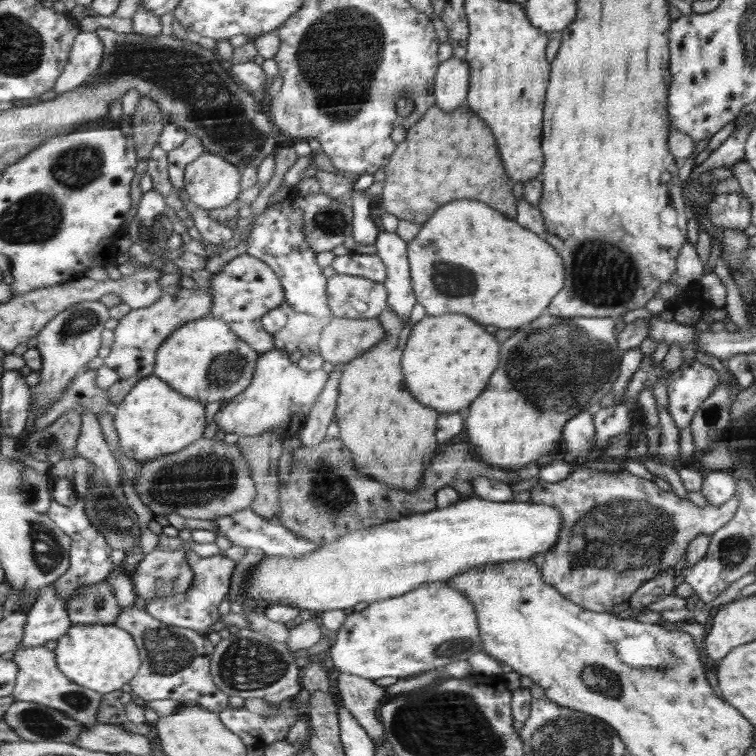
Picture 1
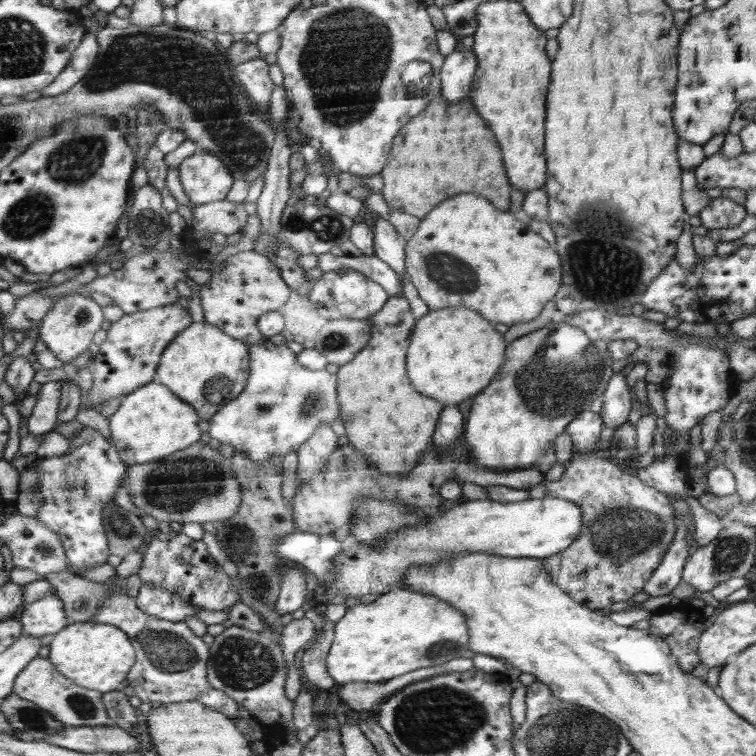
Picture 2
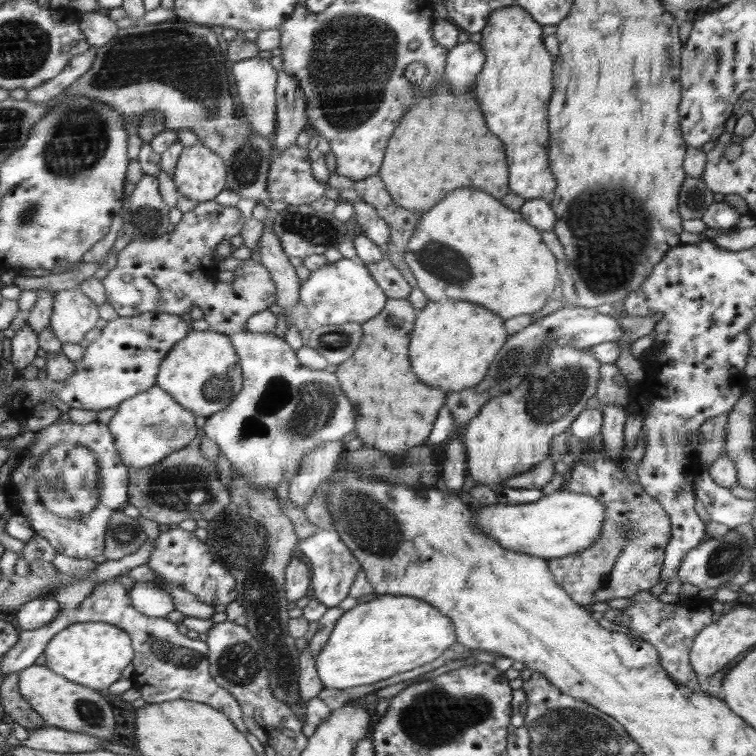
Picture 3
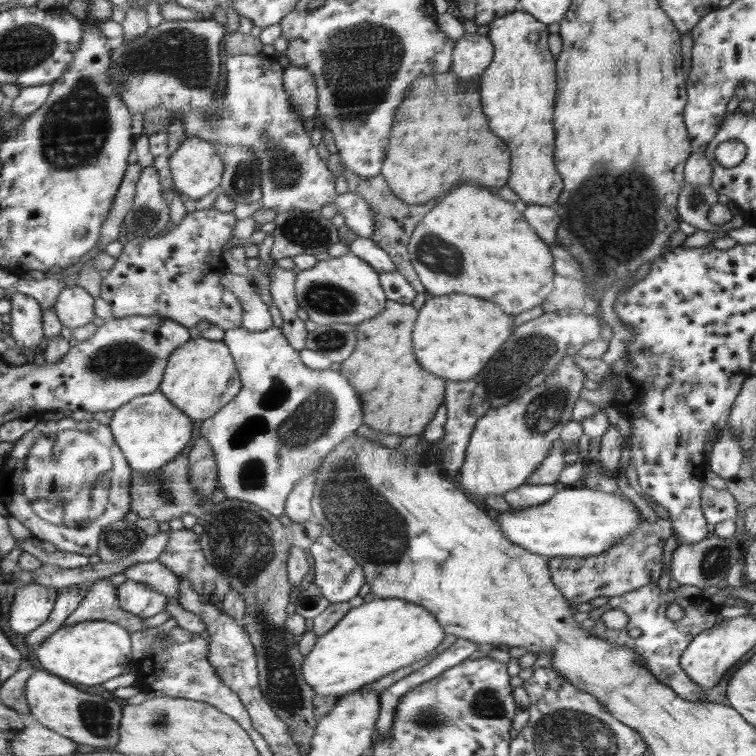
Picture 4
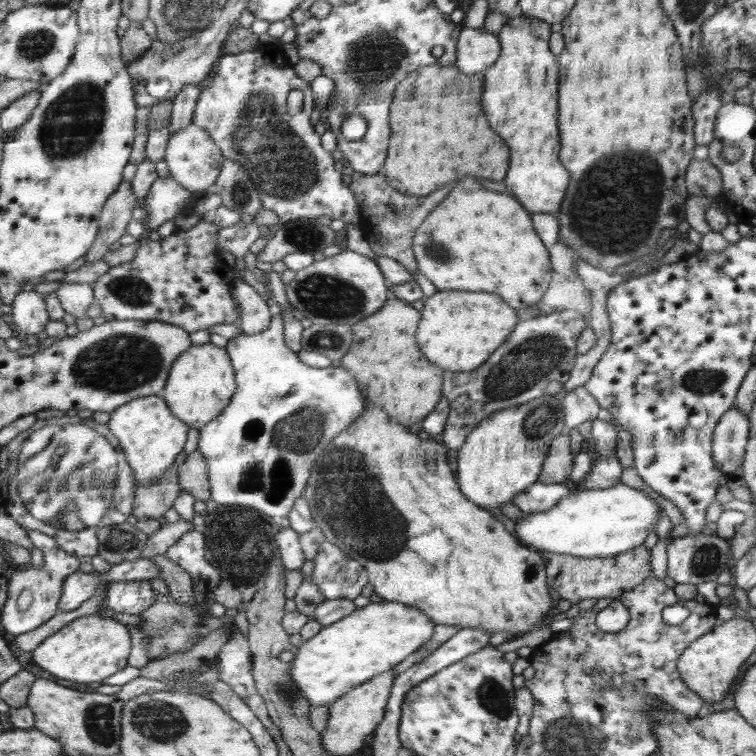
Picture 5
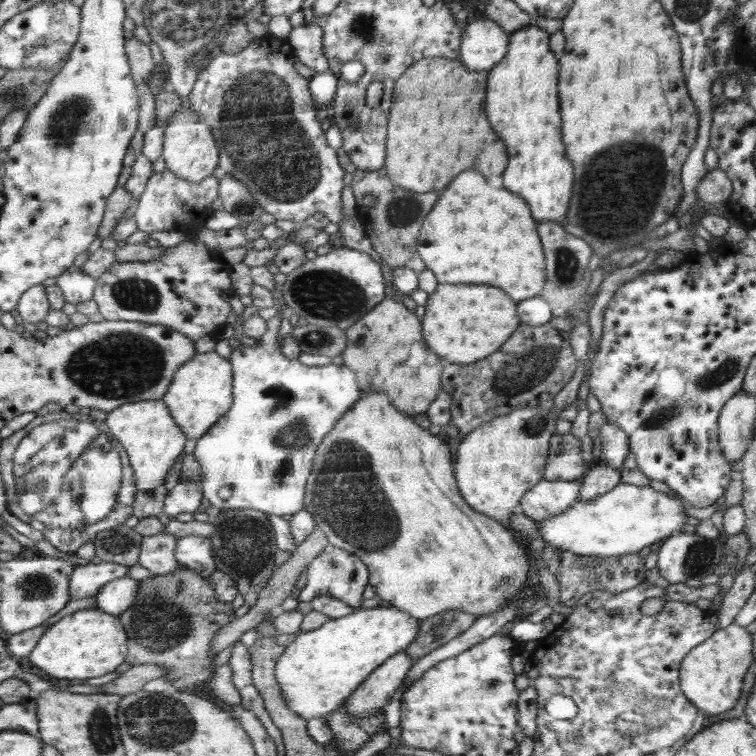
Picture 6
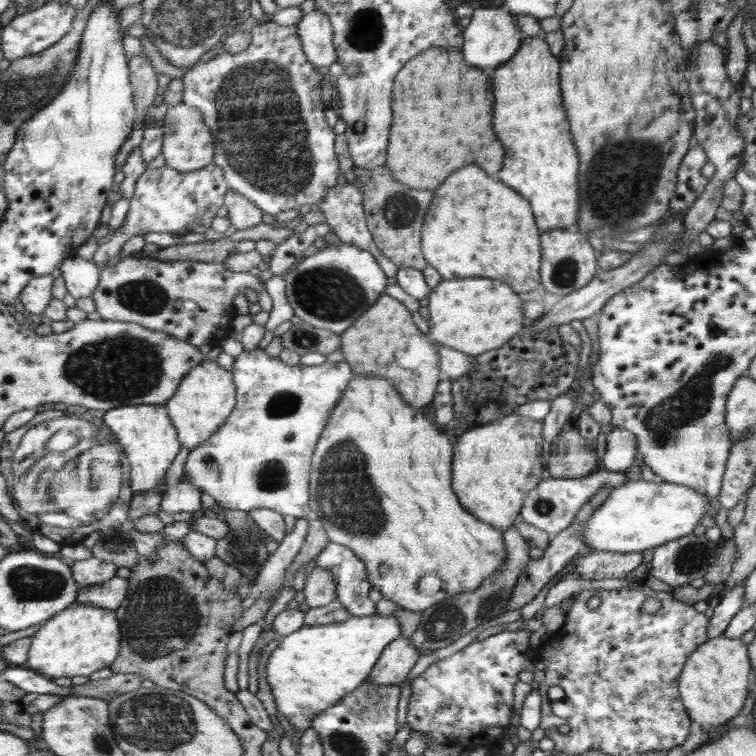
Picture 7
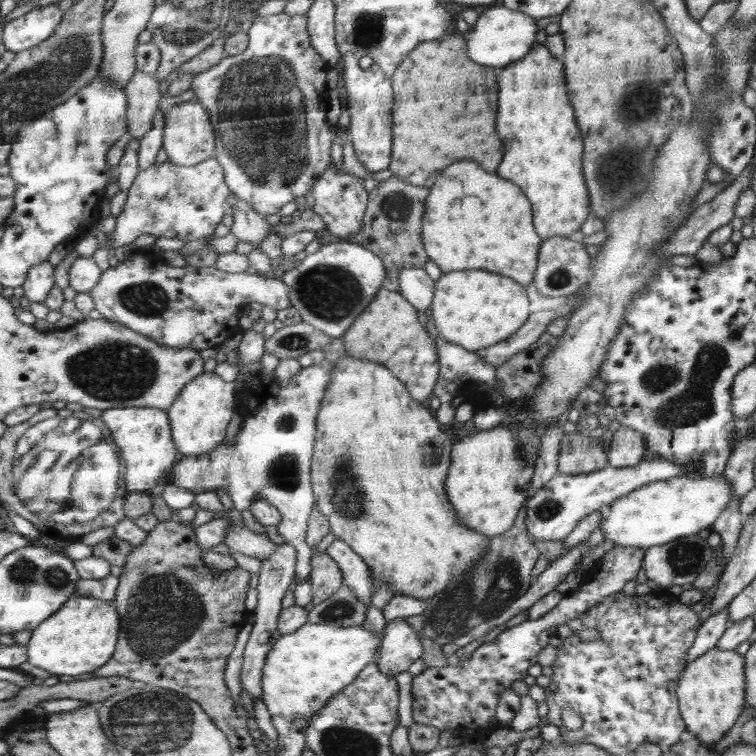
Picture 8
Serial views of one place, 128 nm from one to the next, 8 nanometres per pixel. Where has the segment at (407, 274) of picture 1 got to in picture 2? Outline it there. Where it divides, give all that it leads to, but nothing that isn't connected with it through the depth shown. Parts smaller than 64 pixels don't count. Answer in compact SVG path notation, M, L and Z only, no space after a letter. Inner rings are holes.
M379 214L374 216L373 242L377 258L386 262L400 278L400 283L405 286L409 281L405 272L405 249L408 240L397 234L396 228Z

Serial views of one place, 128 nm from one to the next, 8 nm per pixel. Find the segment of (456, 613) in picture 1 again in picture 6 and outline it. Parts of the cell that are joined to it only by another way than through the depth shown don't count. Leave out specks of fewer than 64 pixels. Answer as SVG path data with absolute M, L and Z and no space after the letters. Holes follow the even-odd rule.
M396 607L366 608L330 619L316 630L302 631L286 646L275 676L290 711L306 720L341 707L378 666L417 640L422 619Z

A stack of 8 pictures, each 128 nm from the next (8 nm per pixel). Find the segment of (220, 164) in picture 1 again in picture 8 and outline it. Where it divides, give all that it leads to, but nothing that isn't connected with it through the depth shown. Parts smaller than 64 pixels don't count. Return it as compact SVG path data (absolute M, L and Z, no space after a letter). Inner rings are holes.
M186 101L178 105L174 105L167 112L165 143L164 149L169 155L168 160L184 166L196 166L203 162L209 161L210 158L216 157L217 154L217 127L214 126L213 118L211 117L208 107L202 101Z

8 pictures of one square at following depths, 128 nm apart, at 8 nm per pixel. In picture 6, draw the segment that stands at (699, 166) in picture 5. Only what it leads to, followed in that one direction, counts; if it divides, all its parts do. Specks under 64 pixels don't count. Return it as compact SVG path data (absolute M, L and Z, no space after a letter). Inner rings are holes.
M720 168L708 170L708 174L700 180L696 193L699 200L712 205L725 205L728 203L732 192L732 181Z

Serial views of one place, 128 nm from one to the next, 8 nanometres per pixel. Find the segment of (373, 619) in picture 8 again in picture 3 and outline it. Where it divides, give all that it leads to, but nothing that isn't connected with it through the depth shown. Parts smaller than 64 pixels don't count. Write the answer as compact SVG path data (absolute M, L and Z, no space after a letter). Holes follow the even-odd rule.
M319 529L314 536L302 540L298 545L298 550L308 558L310 566L312 566L311 596L314 596L328 608L338 606L344 598L348 598L348 591L360 572L361 564L346 548L346 544L340 540L338 532Z

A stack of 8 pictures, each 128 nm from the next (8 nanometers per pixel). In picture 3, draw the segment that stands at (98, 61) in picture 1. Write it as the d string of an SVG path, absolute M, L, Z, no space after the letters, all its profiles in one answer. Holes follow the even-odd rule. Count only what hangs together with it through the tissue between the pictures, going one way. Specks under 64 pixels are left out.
M93 45L90 50L86 50L84 54L80 54L80 56L74 58L66 67L66 70L63 70L62 74L59 74L54 80L29 90L27 100L38 102L38 104L46 104L46 102L58 98L60 94L70 89L70 86L73 86L76 81L80 80L80 78L94 67L97 54L98 47Z

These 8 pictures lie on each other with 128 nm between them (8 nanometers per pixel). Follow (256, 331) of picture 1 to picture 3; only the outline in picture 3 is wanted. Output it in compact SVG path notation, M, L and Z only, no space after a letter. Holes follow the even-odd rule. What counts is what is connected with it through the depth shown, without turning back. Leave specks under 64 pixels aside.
M216 199L200 203L192 212L183 216L174 233L166 234L154 241L132 241L118 255L117 267L103 280L109 302L117 308L122 317L138 316L149 312L186 316L198 306L203 310L204 318L212 325L215 332L229 336L246 331L250 317L276 303L278 294L266 267L251 258L244 260L235 271L234 283L230 285L226 283L226 286L232 286L232 288L222 288L220 278L216 278L218 273L213 273L218 268L220 259L218 253L222 242L228 242L236 234L240 235L242 228L244 228L244 220L236 207L224 207Z

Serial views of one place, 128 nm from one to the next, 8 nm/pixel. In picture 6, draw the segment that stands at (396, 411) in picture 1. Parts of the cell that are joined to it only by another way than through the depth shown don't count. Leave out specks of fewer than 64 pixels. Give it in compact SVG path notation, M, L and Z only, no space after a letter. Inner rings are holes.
M386 296L381 304L366 313L360 321L345 331L347 344L341 356L350 370L358 370L361 391L384 390L393 405L402 413L416 416L426 413L440 393L440 374L444 360L434 353L422 336L418 318L404 308L402 301Z

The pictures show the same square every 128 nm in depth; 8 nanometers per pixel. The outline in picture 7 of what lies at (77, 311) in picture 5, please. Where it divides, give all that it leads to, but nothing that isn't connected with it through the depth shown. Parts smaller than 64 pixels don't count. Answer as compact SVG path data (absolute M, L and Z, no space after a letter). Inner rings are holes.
M75 256L62 265L62 271L69 292L76 299L93 297L101 285L103 268L94 259Z

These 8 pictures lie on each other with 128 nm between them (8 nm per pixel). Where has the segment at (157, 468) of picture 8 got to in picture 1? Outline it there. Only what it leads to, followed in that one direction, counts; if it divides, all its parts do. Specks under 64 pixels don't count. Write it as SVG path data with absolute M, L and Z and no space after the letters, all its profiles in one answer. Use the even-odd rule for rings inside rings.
M156 376L141 379L132 392L115 408L115 423L122 450L134 460L153 461L180 453L206 434L206 404L176 390L169 382Z

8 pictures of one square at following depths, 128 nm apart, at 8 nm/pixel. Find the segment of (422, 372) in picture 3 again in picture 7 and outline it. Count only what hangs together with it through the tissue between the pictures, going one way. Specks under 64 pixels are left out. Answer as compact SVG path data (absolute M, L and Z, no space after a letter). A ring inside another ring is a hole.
M469 277L438 283L428 296L430 339L474 357L501 348L525 328L525 302L508 283Z

